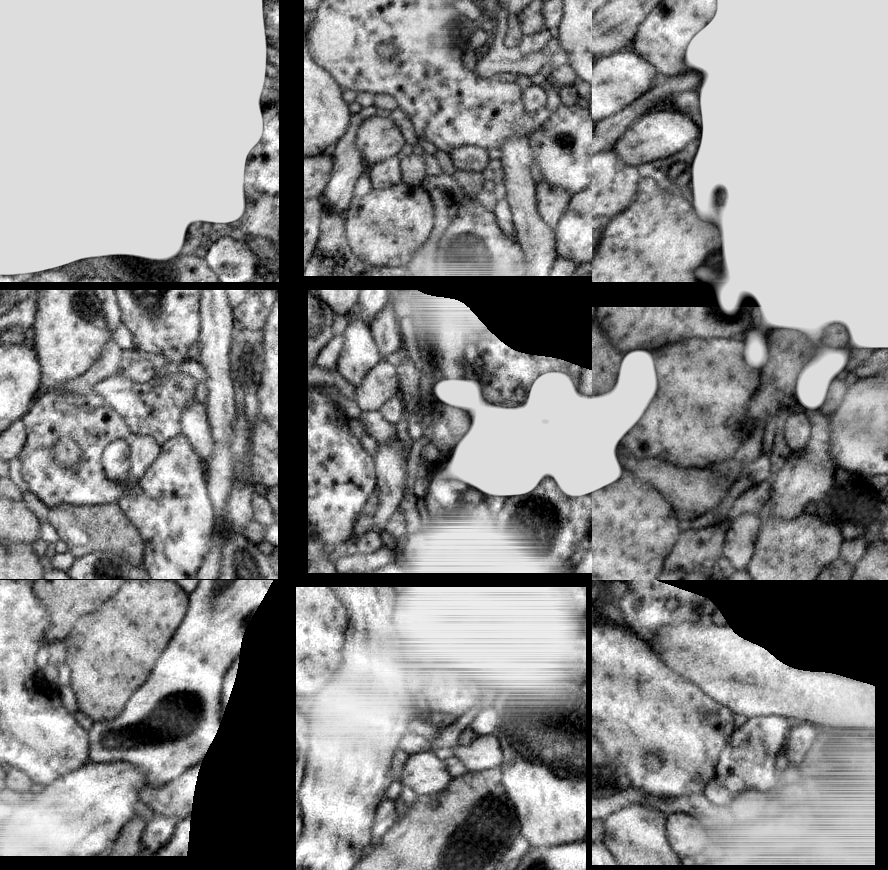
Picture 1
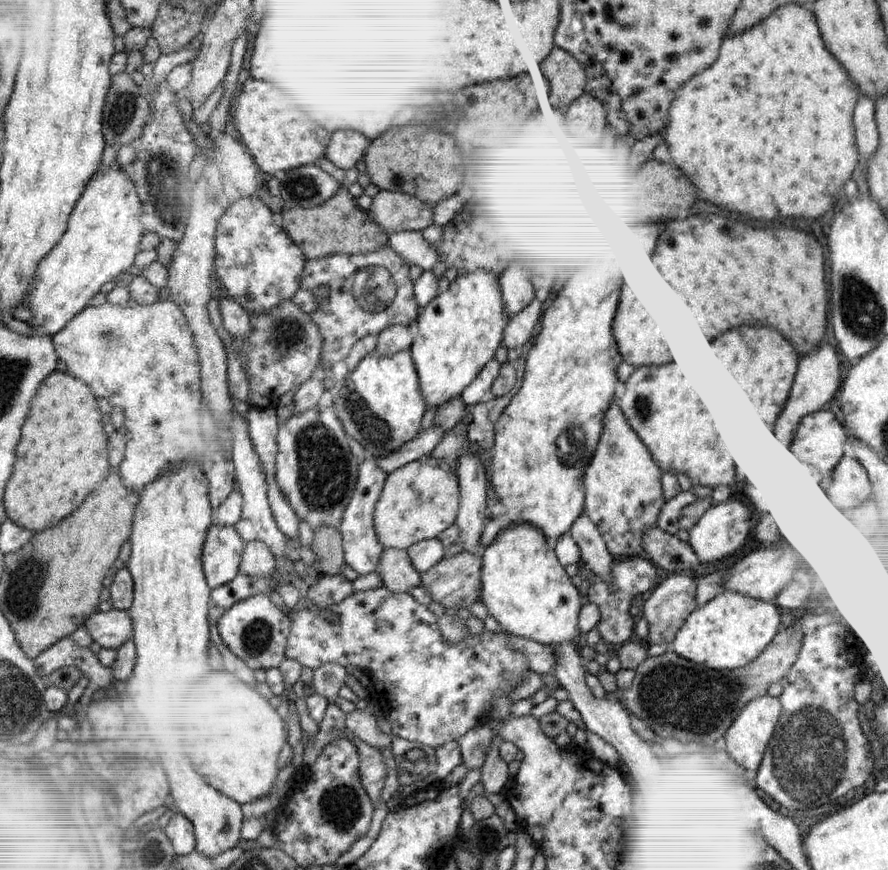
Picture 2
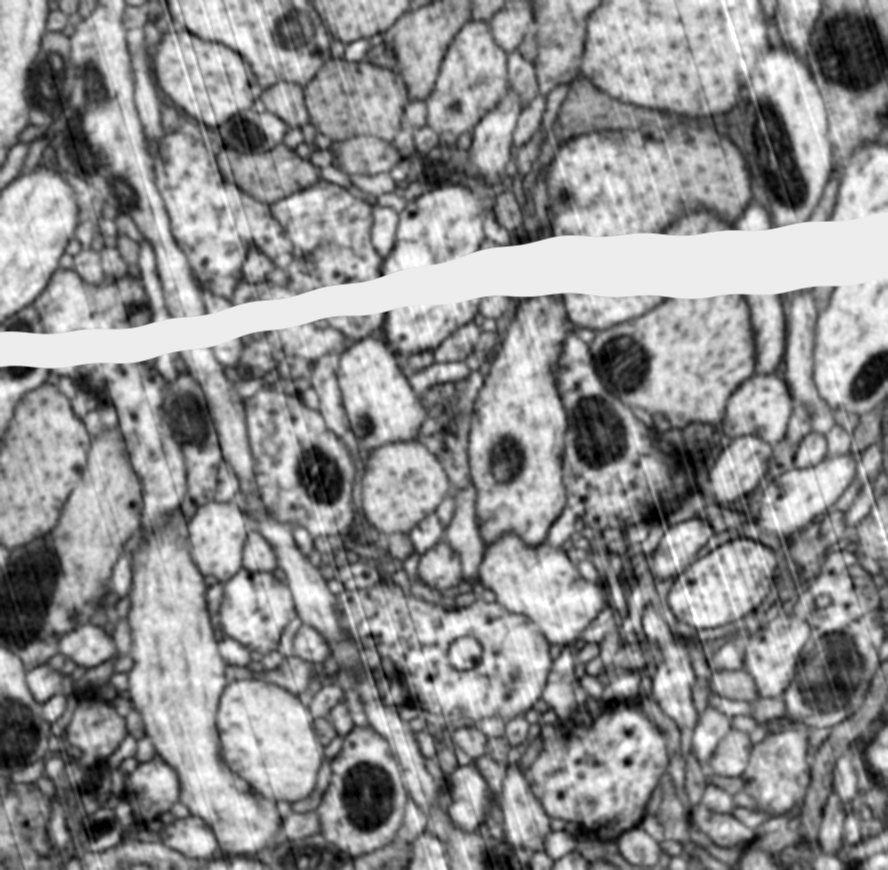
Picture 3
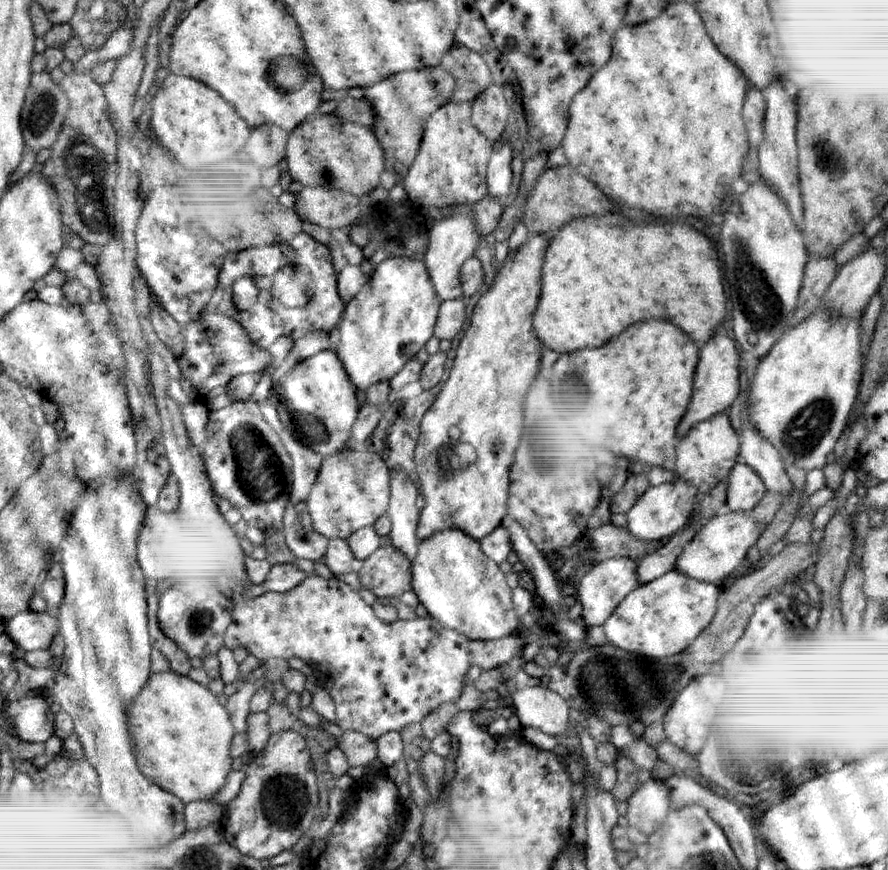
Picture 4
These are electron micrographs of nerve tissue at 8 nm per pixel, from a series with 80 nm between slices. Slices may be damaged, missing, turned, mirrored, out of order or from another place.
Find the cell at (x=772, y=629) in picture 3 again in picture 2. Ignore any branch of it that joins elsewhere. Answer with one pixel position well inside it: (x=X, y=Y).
(x=747, y=743)

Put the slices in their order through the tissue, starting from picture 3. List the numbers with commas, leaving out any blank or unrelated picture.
3, 1, 4, 2

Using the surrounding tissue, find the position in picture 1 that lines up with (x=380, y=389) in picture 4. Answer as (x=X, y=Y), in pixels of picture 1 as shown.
(x=10, y=330)

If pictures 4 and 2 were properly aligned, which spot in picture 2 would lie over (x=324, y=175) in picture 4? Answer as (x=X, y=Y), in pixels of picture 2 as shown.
(x=406, y=179)

